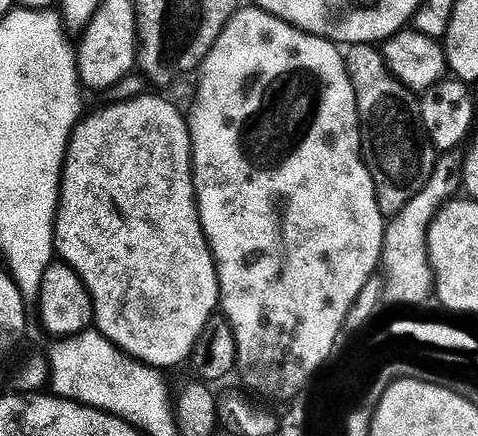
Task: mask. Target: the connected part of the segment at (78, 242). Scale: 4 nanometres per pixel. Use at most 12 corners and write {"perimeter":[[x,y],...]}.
{"perimeter":[[183,111],[69,138],[53,246],[96,330],[177,367],[218,314]]}

